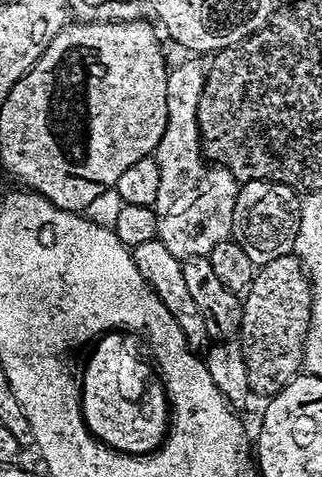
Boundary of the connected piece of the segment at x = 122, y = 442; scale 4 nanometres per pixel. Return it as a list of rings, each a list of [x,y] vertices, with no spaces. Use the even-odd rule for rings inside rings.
[[[116,330],[105,335],[95,345],[97,348],[93,350],[92,357],[84,368],[84,380],[82,376],[78,384],[80,411],[84,413],[88,431],[101,444],[106,444],[117,452],[127,452],[129,456],[142,456],[155,452],[161,444],[150,436],[150,432],[144,432],[148,434],[148,438],[144,438],[142,444],[136,444],[136,440],[132,440],[130,450],[130,406],[128,402],[124,402],[124,390],[132,390],[132,382],[136,382],[136,366],[146,366],[149,361],[140,353],[139,346],[128,336],[131,335]]]

